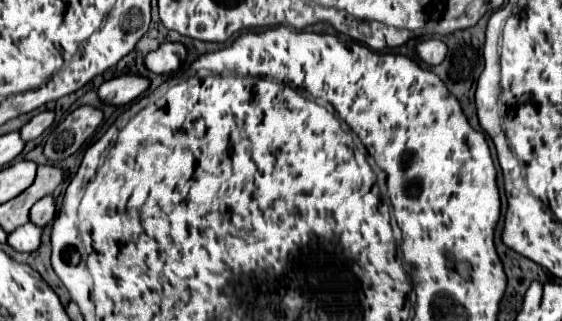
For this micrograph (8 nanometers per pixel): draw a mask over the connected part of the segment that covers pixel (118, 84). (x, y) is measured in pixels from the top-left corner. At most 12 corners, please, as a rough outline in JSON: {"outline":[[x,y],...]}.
{"outline":[[118,76],[98,88],[98,98],[124,106],[148,88],[142,76]]}

